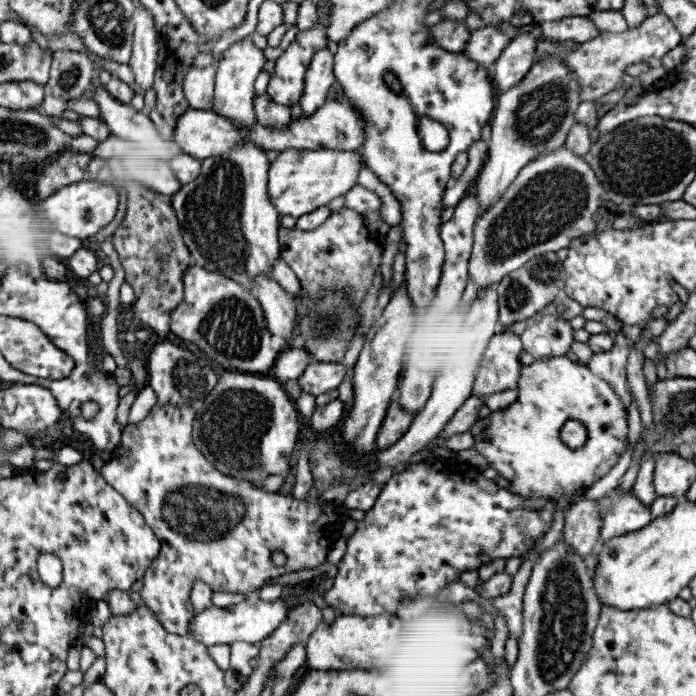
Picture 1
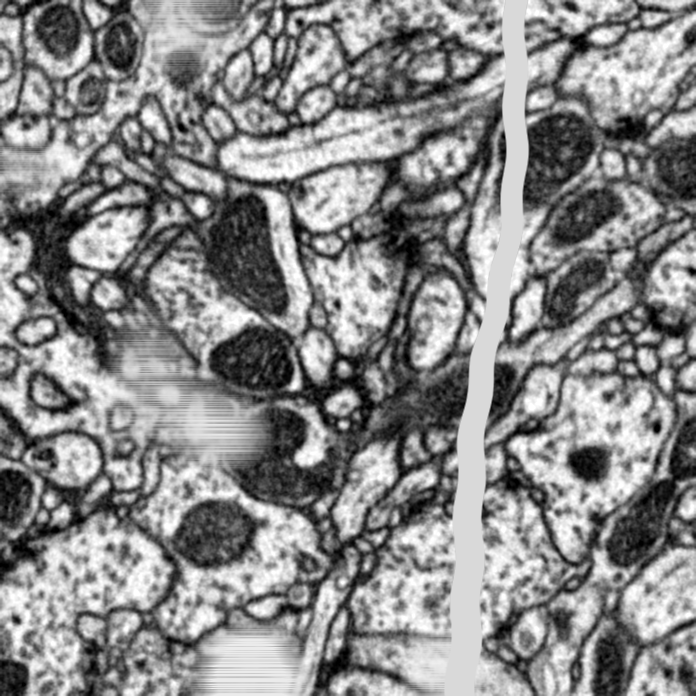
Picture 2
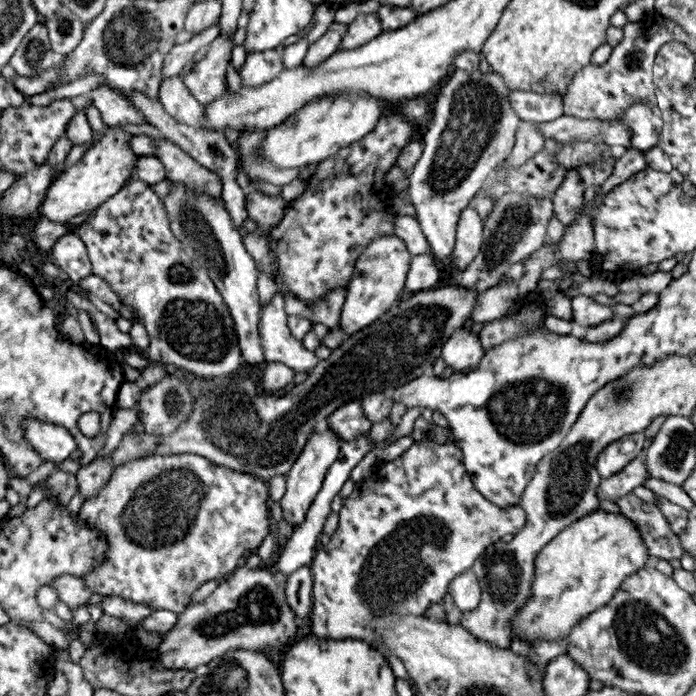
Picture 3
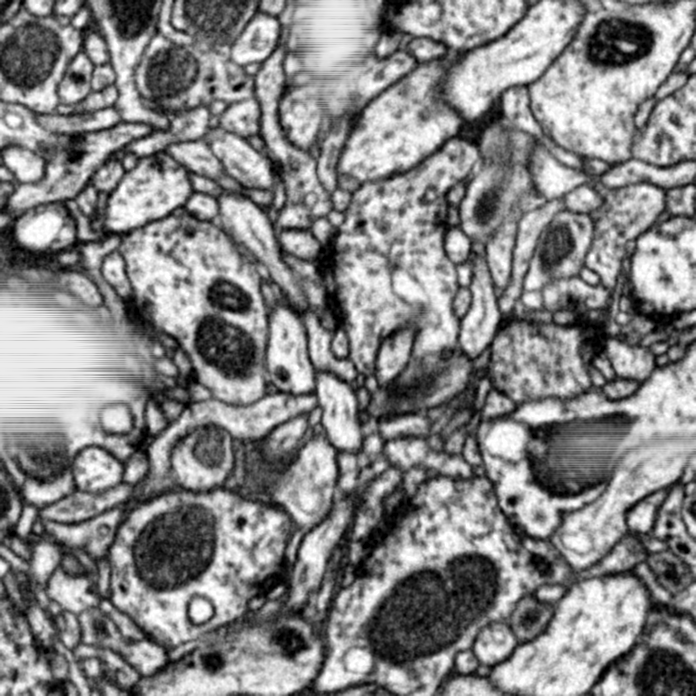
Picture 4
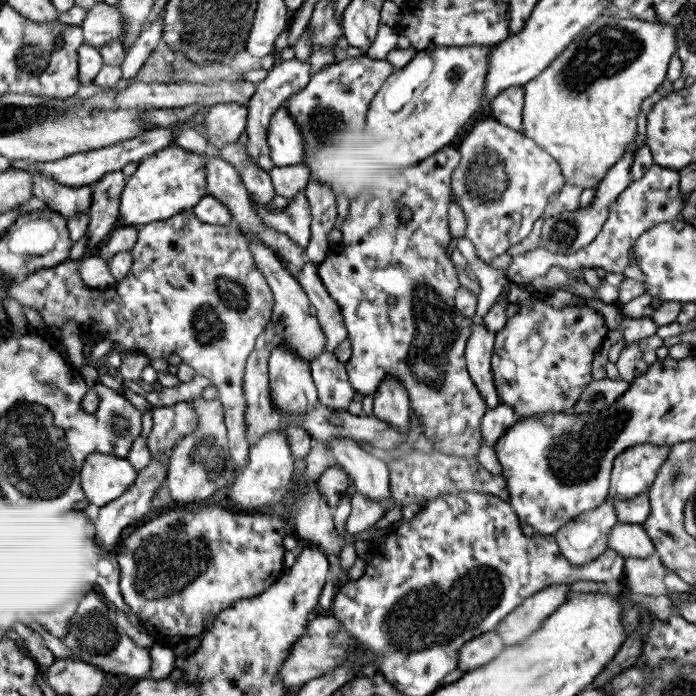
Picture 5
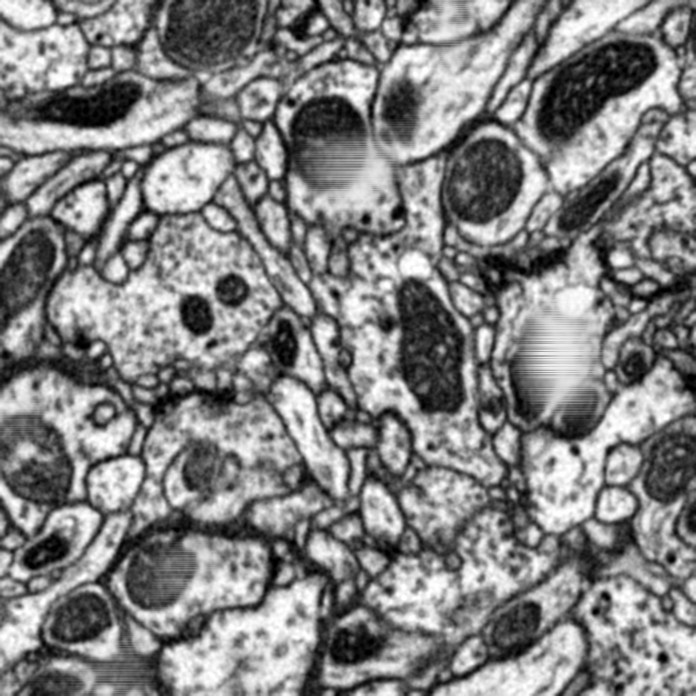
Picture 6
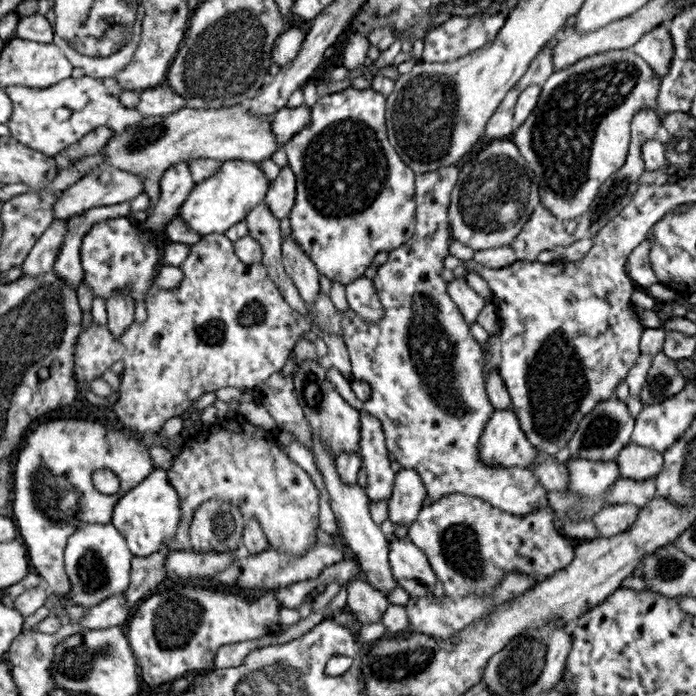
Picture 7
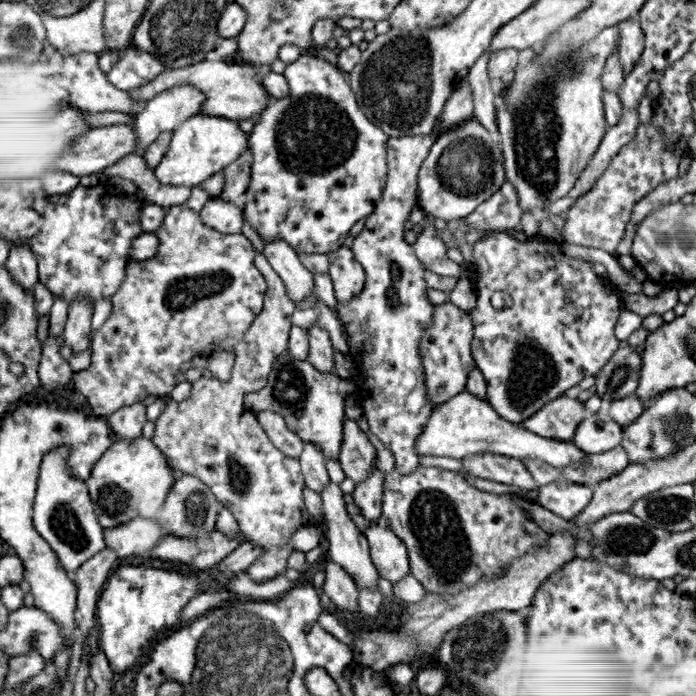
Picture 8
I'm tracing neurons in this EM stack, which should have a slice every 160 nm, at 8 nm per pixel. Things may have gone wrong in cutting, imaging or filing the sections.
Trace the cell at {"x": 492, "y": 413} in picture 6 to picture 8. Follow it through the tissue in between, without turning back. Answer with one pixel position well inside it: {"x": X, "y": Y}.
{"x": 465, "y": 425}

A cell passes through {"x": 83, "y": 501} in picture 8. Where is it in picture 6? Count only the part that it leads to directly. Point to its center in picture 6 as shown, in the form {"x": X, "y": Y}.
{"x": 69, "y": 528}

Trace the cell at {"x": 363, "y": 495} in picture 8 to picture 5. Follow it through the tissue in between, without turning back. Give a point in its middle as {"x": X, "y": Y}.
{"x": 391, "y": 405}

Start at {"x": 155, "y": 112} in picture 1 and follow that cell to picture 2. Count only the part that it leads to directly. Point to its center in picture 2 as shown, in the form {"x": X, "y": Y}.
{"x": 178, "y": 68}

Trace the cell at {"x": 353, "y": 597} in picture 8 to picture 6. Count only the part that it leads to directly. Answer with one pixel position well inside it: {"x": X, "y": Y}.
{"x": 321, "y": 551}

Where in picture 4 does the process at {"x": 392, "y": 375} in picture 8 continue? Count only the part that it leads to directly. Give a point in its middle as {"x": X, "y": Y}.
{"x": 386, "y": 268}

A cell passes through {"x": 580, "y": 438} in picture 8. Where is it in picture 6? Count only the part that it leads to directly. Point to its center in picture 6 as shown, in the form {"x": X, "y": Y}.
{"x": 622, "y": 463}

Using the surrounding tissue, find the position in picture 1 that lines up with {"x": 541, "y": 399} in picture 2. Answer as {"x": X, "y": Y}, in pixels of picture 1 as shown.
{"x": 498, "y": 381}

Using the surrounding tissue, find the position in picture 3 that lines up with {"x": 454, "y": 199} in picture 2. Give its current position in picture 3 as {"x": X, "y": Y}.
{"x": 408, "y": 151}

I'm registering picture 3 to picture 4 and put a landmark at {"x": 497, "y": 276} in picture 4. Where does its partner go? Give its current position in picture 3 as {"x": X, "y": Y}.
{"x": 459, "y": 237}

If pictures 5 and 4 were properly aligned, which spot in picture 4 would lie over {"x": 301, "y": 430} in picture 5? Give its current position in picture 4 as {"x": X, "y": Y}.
{"x": 306, "y": 427}

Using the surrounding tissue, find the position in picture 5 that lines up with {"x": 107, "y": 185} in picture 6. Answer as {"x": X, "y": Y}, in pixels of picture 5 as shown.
{"x": 106, "y": 189}

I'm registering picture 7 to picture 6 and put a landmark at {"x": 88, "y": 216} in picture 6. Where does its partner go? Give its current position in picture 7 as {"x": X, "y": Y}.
{"x": 104, "y": 249}

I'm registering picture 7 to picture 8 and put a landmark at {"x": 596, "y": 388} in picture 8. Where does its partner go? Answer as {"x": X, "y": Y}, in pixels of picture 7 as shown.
{"x": 634, "y": 406}

